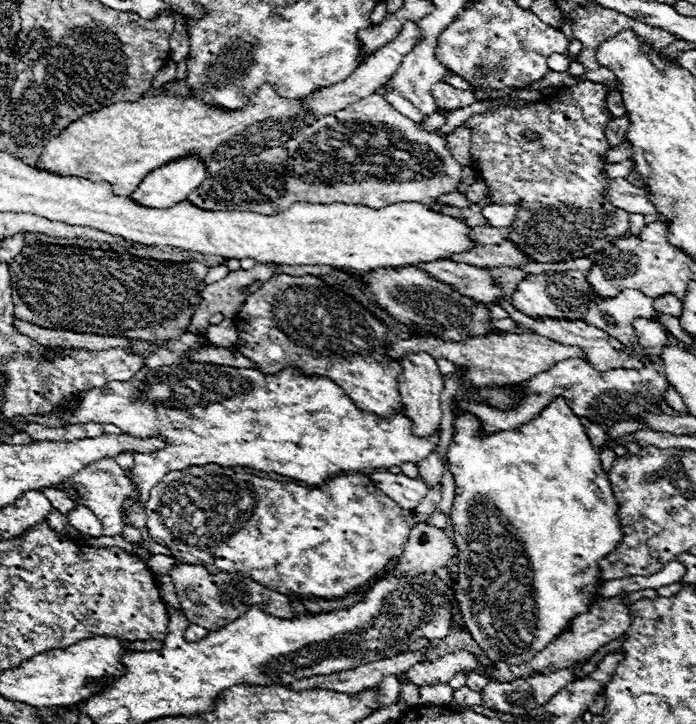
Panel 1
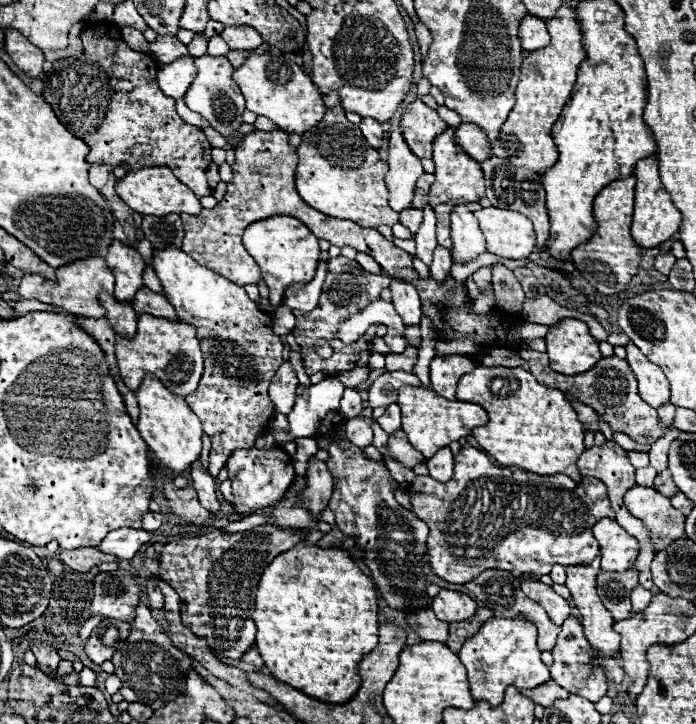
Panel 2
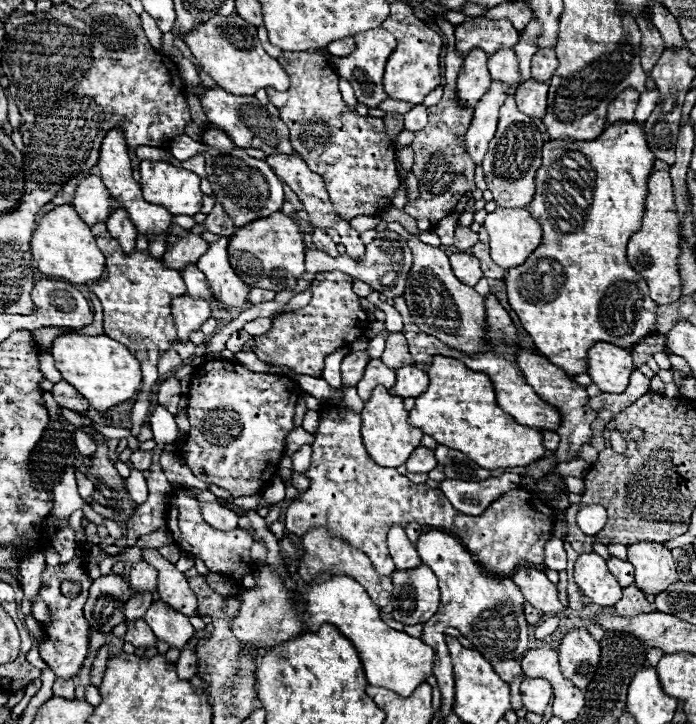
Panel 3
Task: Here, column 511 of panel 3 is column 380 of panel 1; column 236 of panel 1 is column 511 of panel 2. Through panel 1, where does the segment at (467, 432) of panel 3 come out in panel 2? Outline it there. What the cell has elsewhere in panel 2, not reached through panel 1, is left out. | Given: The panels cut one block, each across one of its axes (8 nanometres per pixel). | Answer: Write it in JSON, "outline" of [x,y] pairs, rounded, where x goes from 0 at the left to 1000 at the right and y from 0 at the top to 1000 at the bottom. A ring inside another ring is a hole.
{"outline":[[[687,506],[661,522],[655,550],[690,558],[701,569],[701,586],[681,591],[678,602],[713,638],[724,644],[747,644],[782,657],[807,652],[816,655],[825,666],[836,663],[828,646],[828,635],[839,624],[839,594],[825,564],[819,555],[813,555],[805,539],[773,530],[770,522],[750,508]],[[713,522],[721,522],[721,536],[707,541],[704,530]]]}

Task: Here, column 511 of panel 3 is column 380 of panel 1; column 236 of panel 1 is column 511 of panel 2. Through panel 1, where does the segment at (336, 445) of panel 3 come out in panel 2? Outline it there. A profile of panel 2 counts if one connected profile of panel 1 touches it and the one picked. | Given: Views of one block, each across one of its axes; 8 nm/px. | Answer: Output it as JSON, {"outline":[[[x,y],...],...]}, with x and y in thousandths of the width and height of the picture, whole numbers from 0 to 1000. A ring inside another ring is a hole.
{"outline":[[[670,613],[664,616],[664,622],[652,630],[652,657],[649,663],[632,669],[626,663],[621,663],[618,657],[598,657],[589,671],[586,671],[586,685],[589,685],[589,693],[592,693],[592,707],[615,724],[618,729],[618,738],[615,738],[615,749],[612,749],[612,762],[618,768],[618,782],[624,787],[624,793],[647,807],[670,807],[670,804],[678,804],[678,798],[684,798],[687,793],[693,793],[695,787],[730,787],[736,790],[739,796],[750,796],[750,793],[773,793],[773,796],[782,796],[782,793],[790,793],[790,785],[796,779],[807,779],[807,782],[825,782],[825,779],[845,779],[851,776],[851,771],[862,762],[862,754],[859,749],[851,743],[851,727],[862,718],[862,715],[884,715],[882,704],[878,702],[876,691],[874,691],[874,682],[871,682],[871,671],[856,663],[856,660],[839,660],[836,666],[825,666],[822,660],[816,660],[813,655],[796,655],[796,657],[776,657],[776,655],[764,655],[759,649],[747,649],[747,646],[716,646],[710,644],[701,630],[690,622],[684,622],[681,616]],[[667,688],[667,713],[649,713],[649,702],[658,696],[658,691]]]}

